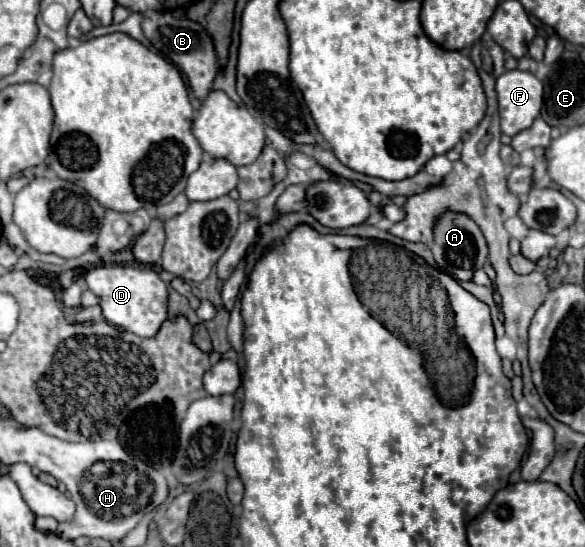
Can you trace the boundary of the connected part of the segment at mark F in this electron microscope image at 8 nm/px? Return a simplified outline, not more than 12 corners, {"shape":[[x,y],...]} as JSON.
{"shape":[[509,70],[495,82],[501,130],[527,130],[543,106],[535,74]]}

